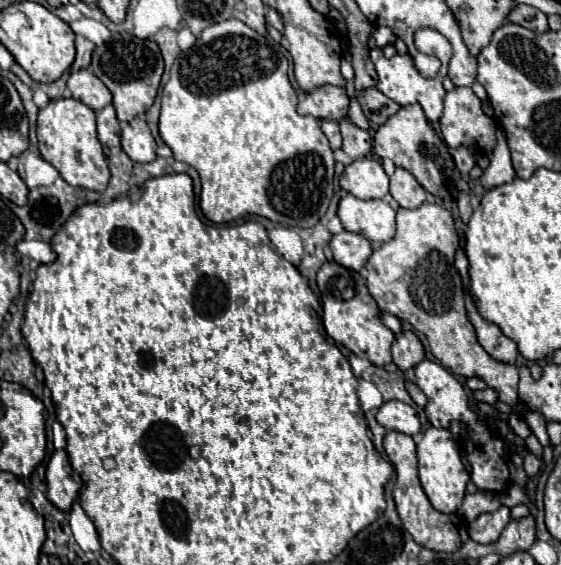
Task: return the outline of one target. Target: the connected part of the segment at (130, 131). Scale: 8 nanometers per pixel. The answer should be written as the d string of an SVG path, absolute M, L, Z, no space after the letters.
M131 120L127 124L123 124L121 128L121 146L127 152L127 156L131 156L131 160L139 160L139 162L147 162L147 160L155 160L157 158L157 144L155 138L147 126L145 120Z

